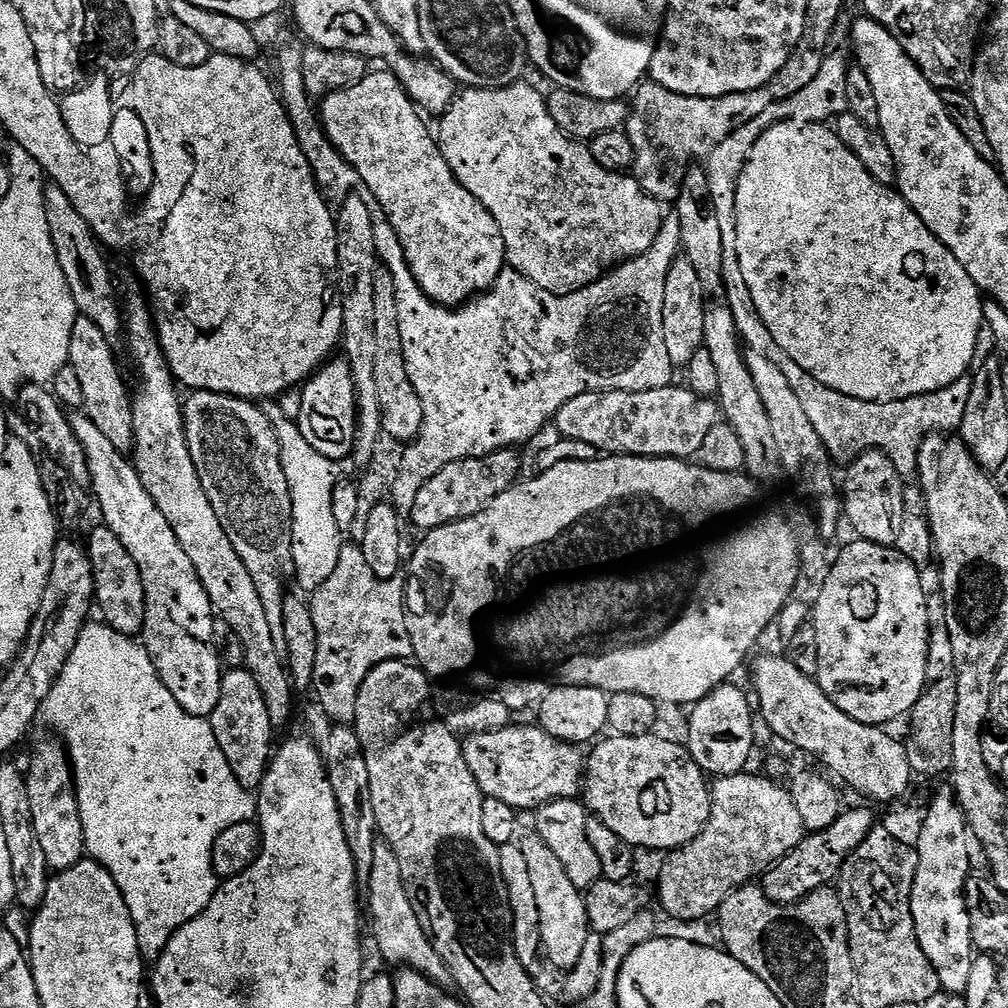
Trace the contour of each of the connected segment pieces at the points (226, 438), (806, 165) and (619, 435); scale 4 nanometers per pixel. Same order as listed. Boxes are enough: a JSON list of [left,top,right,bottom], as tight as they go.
[[183,391,291,637],[734,119,984,404],[554,386,718,458]]

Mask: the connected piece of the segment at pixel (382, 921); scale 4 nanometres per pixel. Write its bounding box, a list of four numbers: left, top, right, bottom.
[366,842,449,986]

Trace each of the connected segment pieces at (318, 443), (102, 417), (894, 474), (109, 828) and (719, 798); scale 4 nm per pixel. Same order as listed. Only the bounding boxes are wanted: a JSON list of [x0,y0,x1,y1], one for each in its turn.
[[298,359,356,462],[68,315,133,454],[842,450,906,545],[38,623,257,958],[660,774,805,922]]

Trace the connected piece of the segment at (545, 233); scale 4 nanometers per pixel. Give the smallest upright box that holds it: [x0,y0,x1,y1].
[438,82,662,296]

